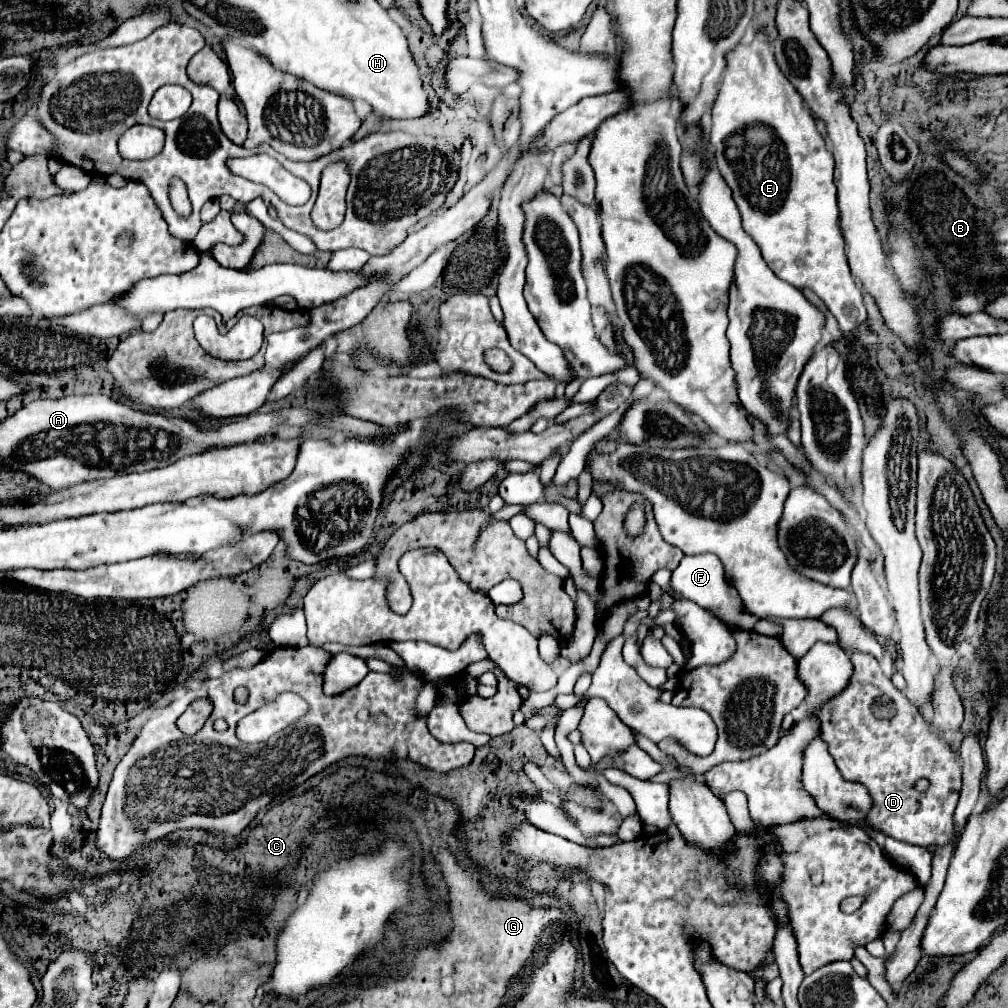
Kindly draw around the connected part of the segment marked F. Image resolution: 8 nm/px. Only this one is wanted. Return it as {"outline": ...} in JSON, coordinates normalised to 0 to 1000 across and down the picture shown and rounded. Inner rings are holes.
{"outline":[[[696,549],[696,551],[687,551],[687,553],[681,551],[675,557],[675,561],[671,563],[671,566],[667,568],[667,584],[671,588],[679,590],[681,594],[687,594],[696,604],[702,604],[712,614],[718,614],[720,620],[726,620],[730,624],[746,624],[752,618],[752,612],[738,606],[738,600],[736,600],[732,586],[726,584],[726,580],[720,576],[718,566],[716,566],[716,559],[706,549]]]}

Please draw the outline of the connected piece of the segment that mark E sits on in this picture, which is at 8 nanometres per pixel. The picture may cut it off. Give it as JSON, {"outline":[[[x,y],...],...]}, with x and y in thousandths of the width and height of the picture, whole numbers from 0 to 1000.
{"outline":[[[752,33],[744,45],[732,45],[720,59],[720,74],[706,108],[704,142],[710,150],[710,166],[726,188],[736,213],[736,225],[754,243],[758,259],[770,275],[792,287],[802,285],[813,295],[823,295],[815,297],[817,303],[829,314],[835,330],[845,330],[859,318],[859,305],[837,253],[837,237],[831,225],[827,157],[819,152],[819,142],[810,128],[806,112],[798,108],[794,92],[774,72],[760,35]]]}

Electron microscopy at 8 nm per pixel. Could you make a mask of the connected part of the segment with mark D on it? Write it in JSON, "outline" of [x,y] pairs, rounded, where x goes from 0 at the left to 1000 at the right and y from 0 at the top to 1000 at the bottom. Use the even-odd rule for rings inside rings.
{"outline":[[[847,646],[843,654],[847,658],[845,676],[815,701],[813,725],[835,771],[845,777],[855,777],[865,791],[859,816],[897,836],[911,836],[915,840],[946,836],[950,830],[946,822],[946,803],[954,781],[950,745],[937,735],[913,709],[913,703],[887,682],[865,650]],[[913,771],[923,775],[919,785],[909,783]]]}

